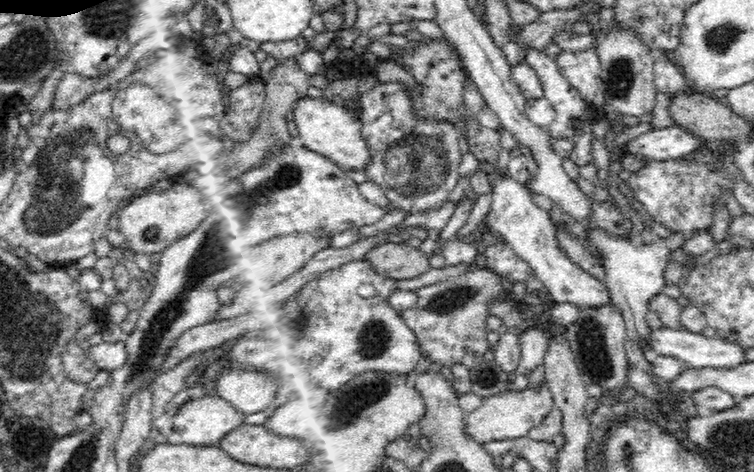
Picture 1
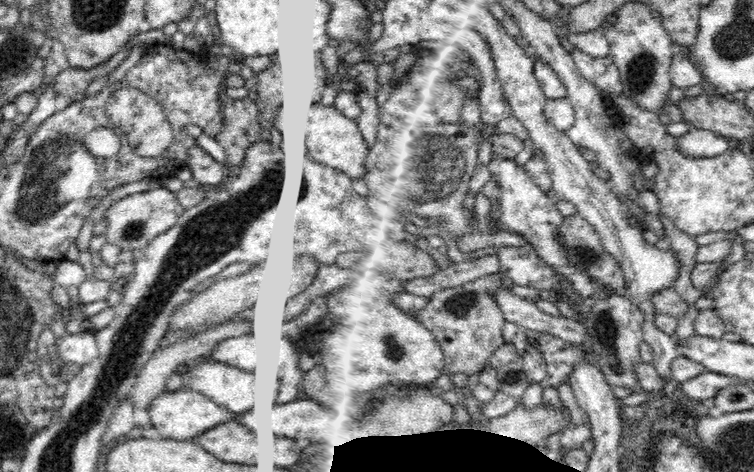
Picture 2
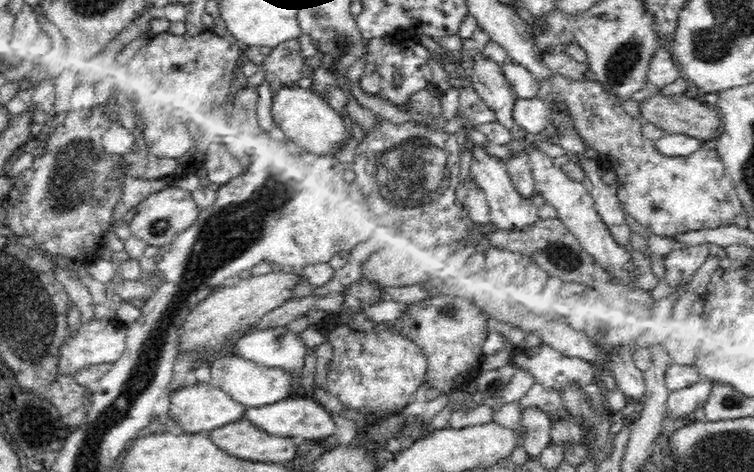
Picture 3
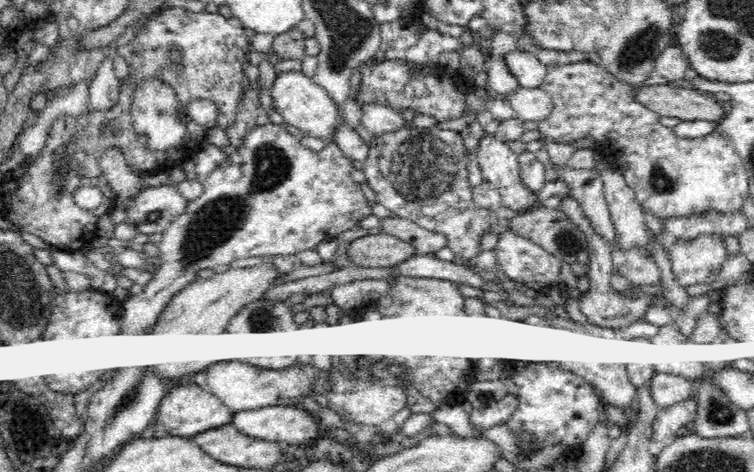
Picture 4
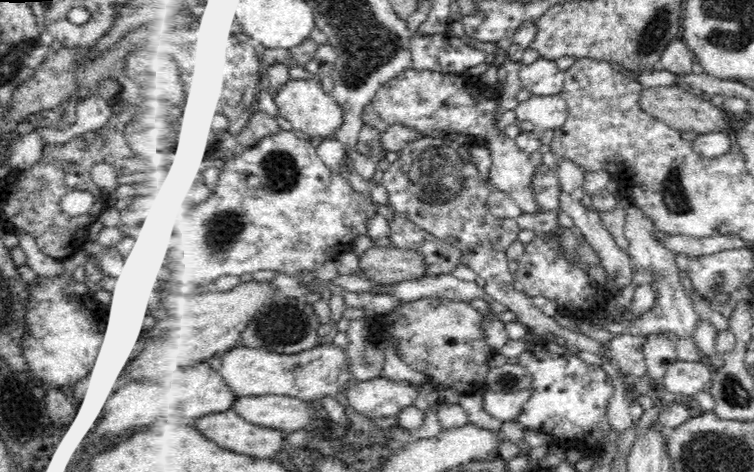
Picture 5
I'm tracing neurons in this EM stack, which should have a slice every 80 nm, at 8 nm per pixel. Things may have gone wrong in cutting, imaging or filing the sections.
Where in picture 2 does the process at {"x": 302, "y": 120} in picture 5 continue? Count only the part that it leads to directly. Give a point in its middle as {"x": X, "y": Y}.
{"x": 336, "y": 142}

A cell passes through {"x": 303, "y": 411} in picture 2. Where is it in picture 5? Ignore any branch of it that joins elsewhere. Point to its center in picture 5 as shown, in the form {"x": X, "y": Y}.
{"x": 281, "y": 413}

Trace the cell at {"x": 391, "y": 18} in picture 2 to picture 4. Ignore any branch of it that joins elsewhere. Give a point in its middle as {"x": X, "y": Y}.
{"x": 452, "y": 0}

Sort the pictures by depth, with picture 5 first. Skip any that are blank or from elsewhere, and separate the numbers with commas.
5, 4, 3, 2, 1

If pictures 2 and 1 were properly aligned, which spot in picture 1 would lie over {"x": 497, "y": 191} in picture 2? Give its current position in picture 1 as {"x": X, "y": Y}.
{"x": 484, "y": 189}

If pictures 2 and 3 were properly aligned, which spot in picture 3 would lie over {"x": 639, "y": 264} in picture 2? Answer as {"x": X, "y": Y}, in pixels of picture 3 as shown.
{"x": 618, "y": 267}

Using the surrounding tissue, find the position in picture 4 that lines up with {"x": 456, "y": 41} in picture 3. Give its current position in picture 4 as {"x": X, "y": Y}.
{"x": 464, "y": 30}

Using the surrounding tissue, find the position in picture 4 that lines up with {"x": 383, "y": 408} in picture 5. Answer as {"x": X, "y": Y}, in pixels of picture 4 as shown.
{"x": 366, "y": 419}

